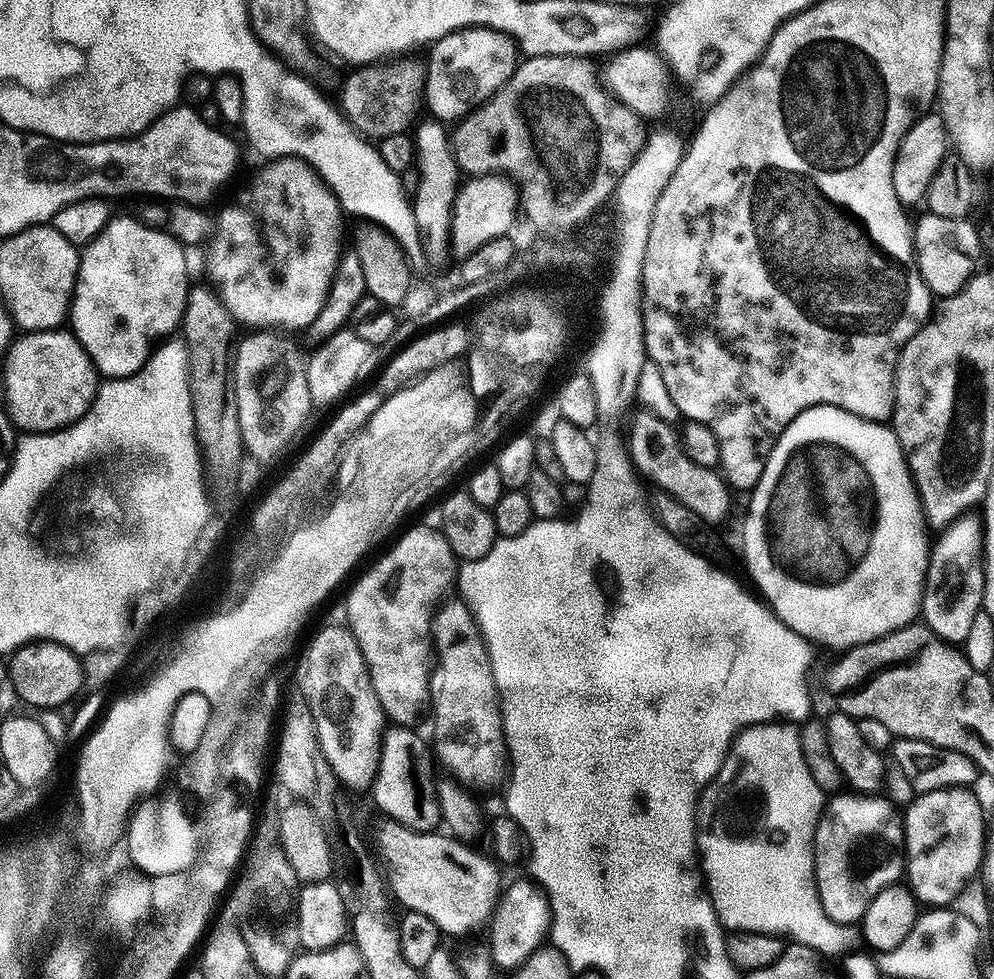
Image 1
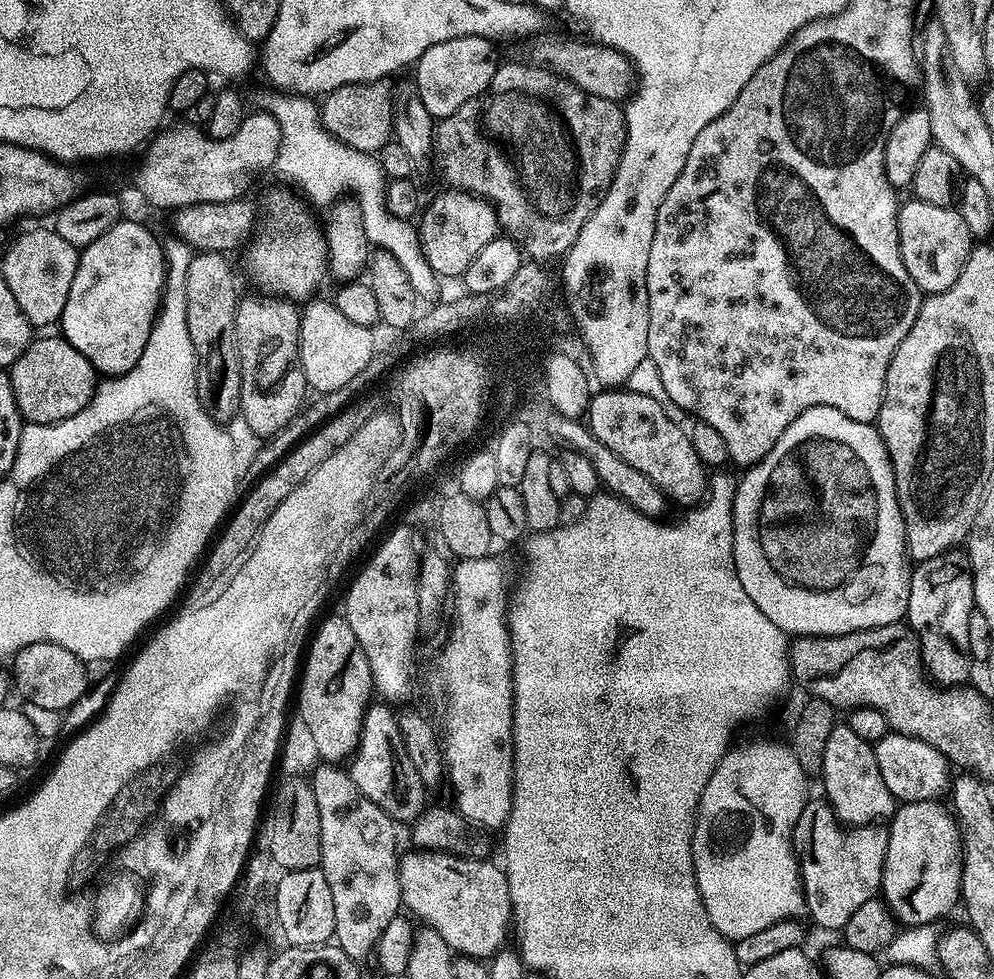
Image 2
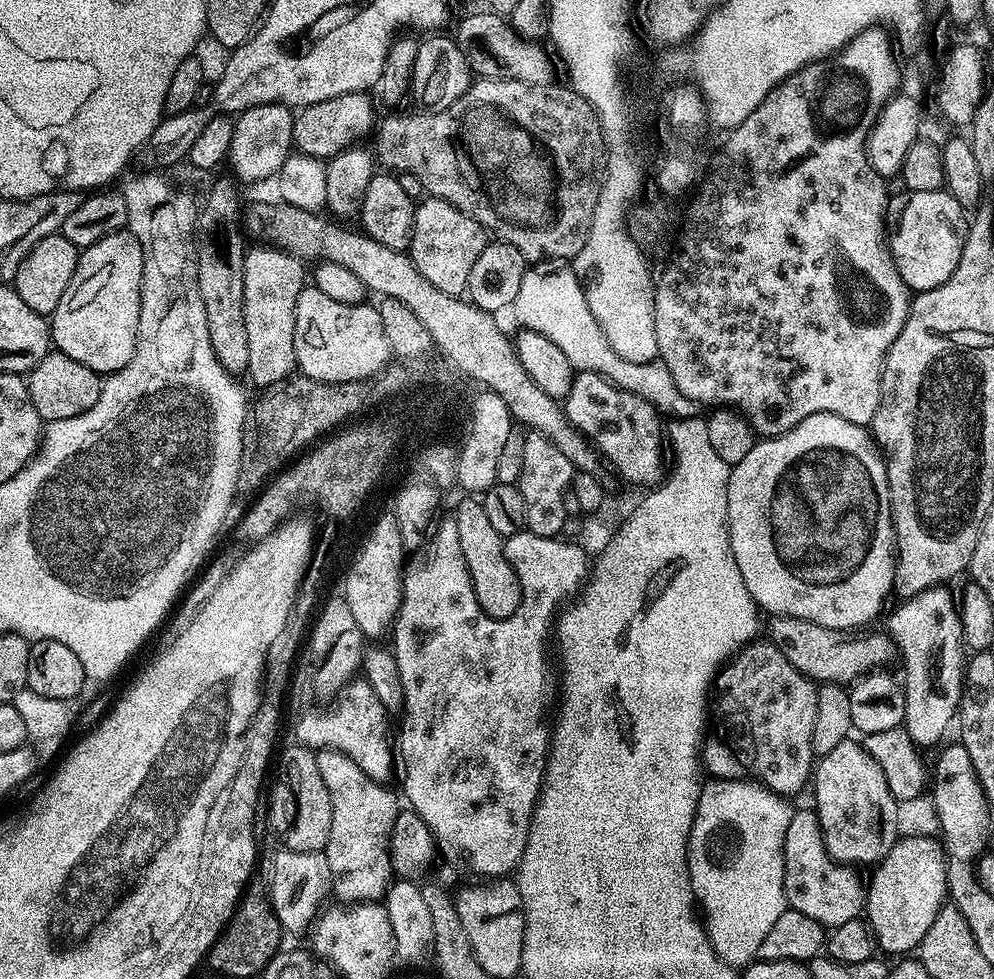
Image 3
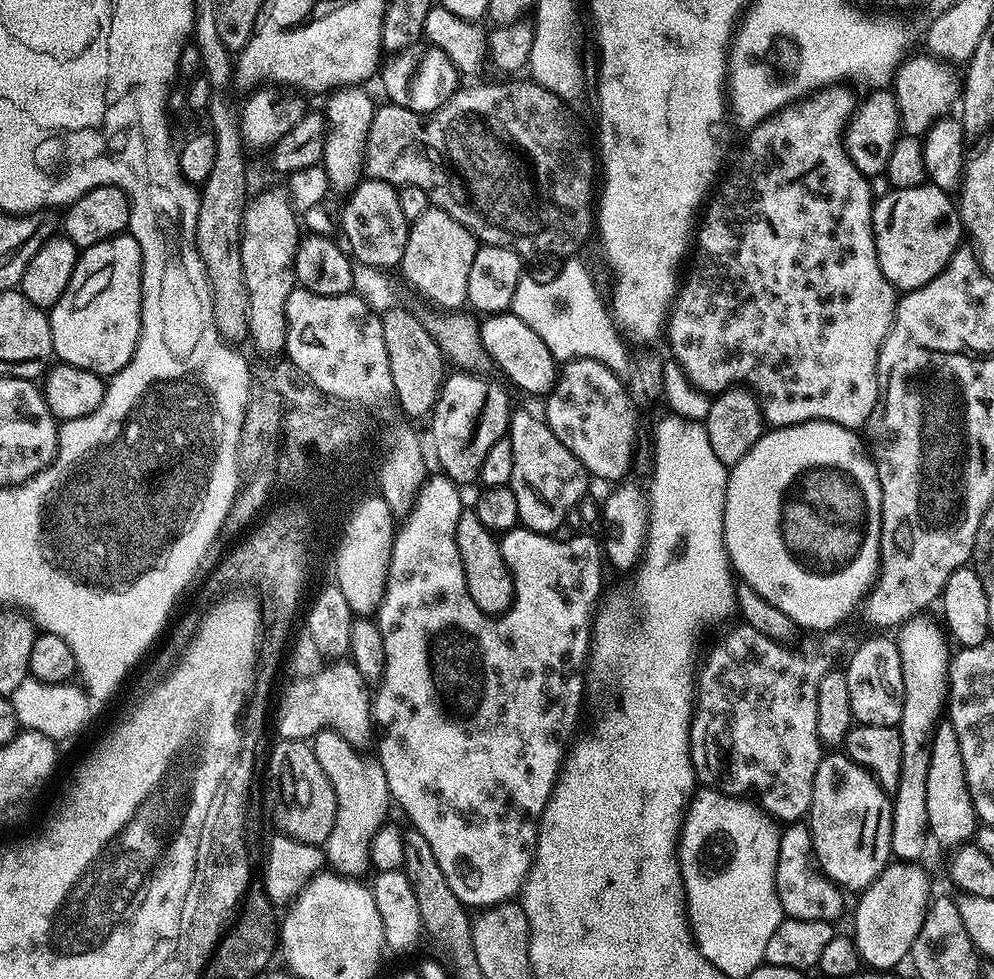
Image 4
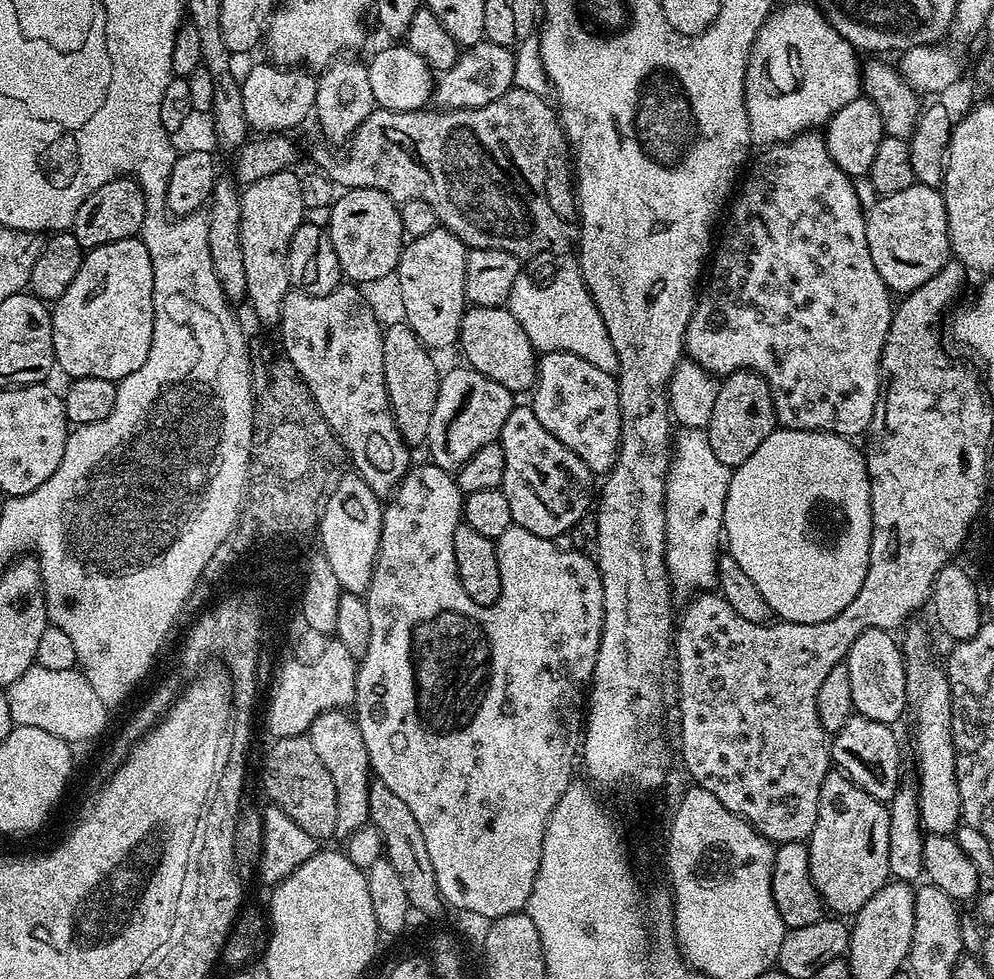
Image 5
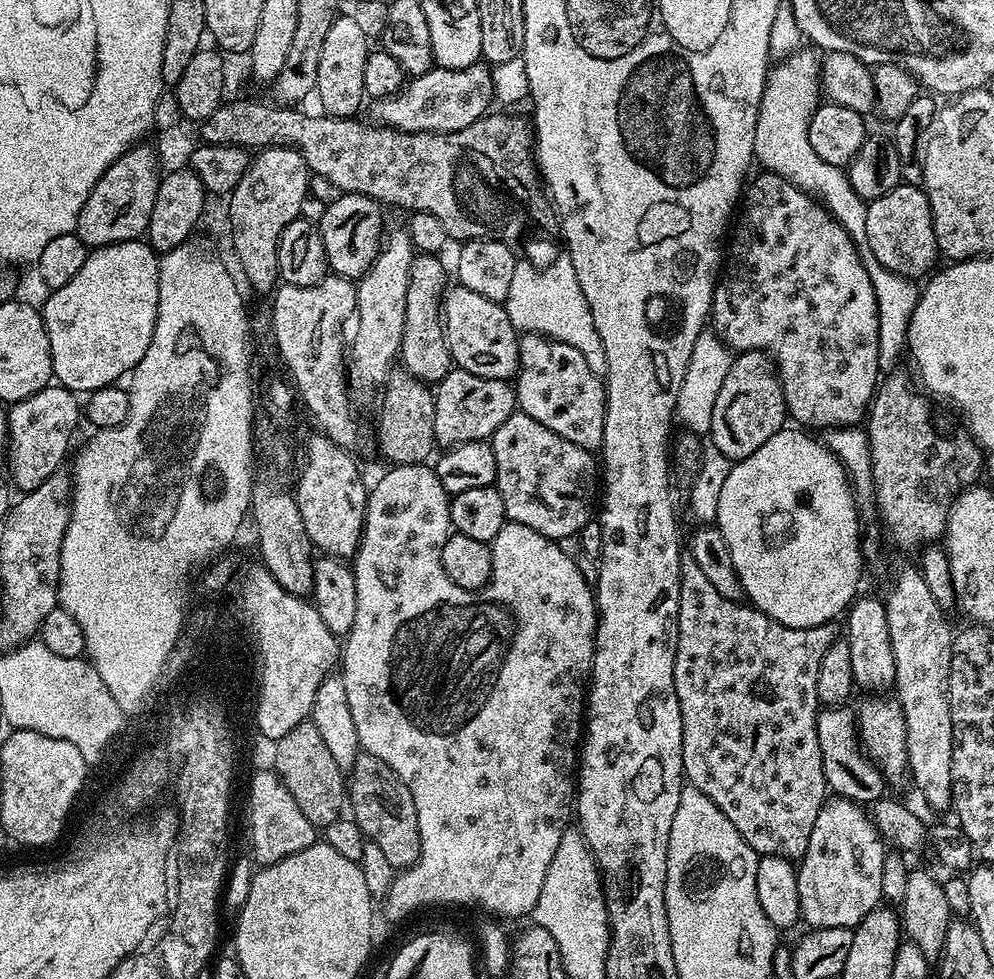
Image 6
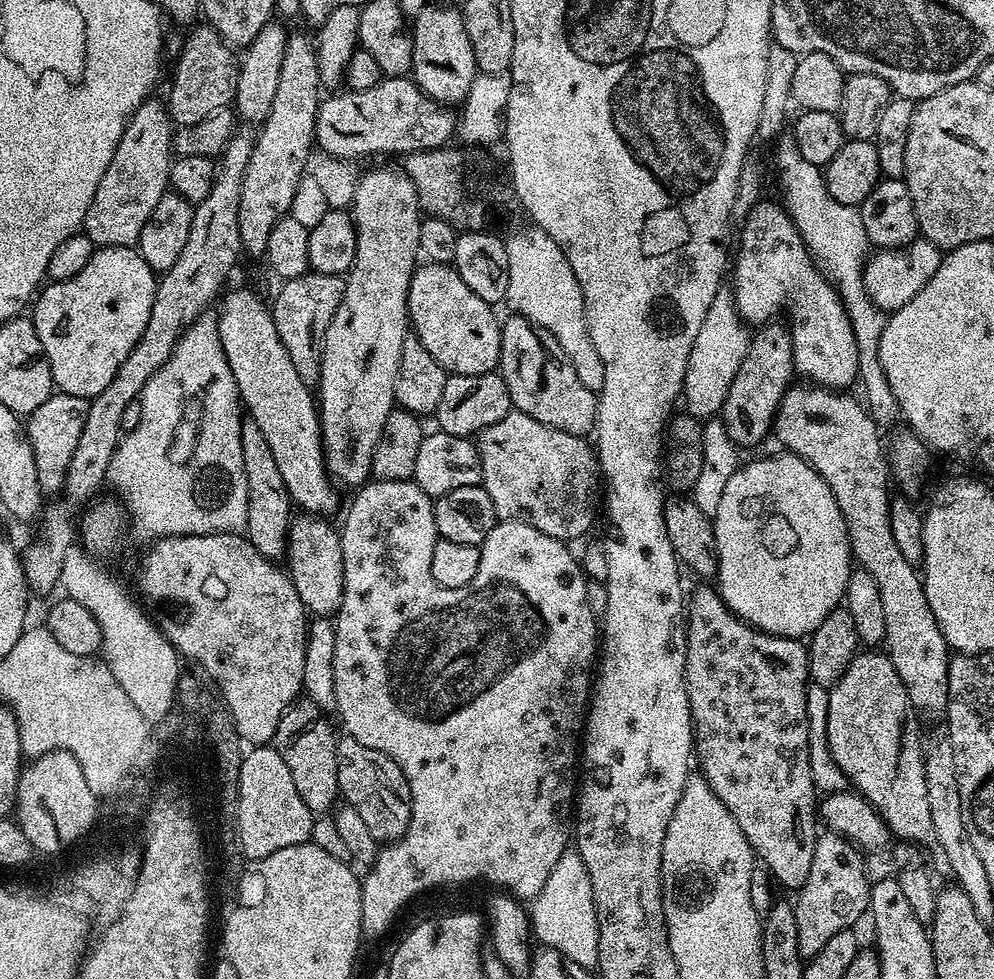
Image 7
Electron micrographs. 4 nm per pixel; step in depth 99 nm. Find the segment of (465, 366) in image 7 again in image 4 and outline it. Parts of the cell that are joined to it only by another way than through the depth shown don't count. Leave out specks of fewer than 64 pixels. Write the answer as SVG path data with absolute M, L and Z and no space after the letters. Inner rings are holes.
M492 314L485 320L488 321L480 324L480 340L494 364L504 371L503 379L513 389L521 388L532 396L547 397L556 385L558 362L552 357L550 350L546 350L546 342L542 342L542 338L538 338L538 334L534 334L534 330L530 330L530 326L526 326L526 322L522 322L522 318L517 316Z

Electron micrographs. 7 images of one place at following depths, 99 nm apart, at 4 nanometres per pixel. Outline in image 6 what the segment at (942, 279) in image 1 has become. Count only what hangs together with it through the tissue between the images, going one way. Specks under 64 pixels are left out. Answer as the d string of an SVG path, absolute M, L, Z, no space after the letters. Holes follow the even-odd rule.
M902 182L890 194L867 201L866 246L883 268L900 276L917 278L938 260L930 202L923 187Z

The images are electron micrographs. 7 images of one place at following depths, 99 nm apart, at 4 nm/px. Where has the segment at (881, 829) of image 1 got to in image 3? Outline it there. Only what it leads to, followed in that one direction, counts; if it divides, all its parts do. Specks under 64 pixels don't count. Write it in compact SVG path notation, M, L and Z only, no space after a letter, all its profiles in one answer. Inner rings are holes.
M811 807L793 811L784 839L784 899L787 907L831 930L857 919L866 908L866 884L855 867L841 864L826 850L820 820Z

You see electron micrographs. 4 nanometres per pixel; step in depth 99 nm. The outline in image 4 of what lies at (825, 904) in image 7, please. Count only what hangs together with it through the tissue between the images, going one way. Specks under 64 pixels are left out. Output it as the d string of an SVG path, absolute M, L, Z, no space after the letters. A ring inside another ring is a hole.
M828 754L821 759L818 774L814 774L812 804L808 807L806 823L812 833L812 852L819 871L840 885L841 889L863 890L878 878L880 871L893 859L892 801L889 793L862 766L855 764L847 754Z

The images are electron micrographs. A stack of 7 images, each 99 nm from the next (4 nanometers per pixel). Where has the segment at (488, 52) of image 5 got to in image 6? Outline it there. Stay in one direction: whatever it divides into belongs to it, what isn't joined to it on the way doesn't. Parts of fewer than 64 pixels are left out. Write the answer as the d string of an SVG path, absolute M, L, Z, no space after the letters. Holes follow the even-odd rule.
M477 62L462 70L437 68L411 77L399 92L371 101L371 119L377 125L397 128L399 132L453 132L478 122L493 107L492 68Z

